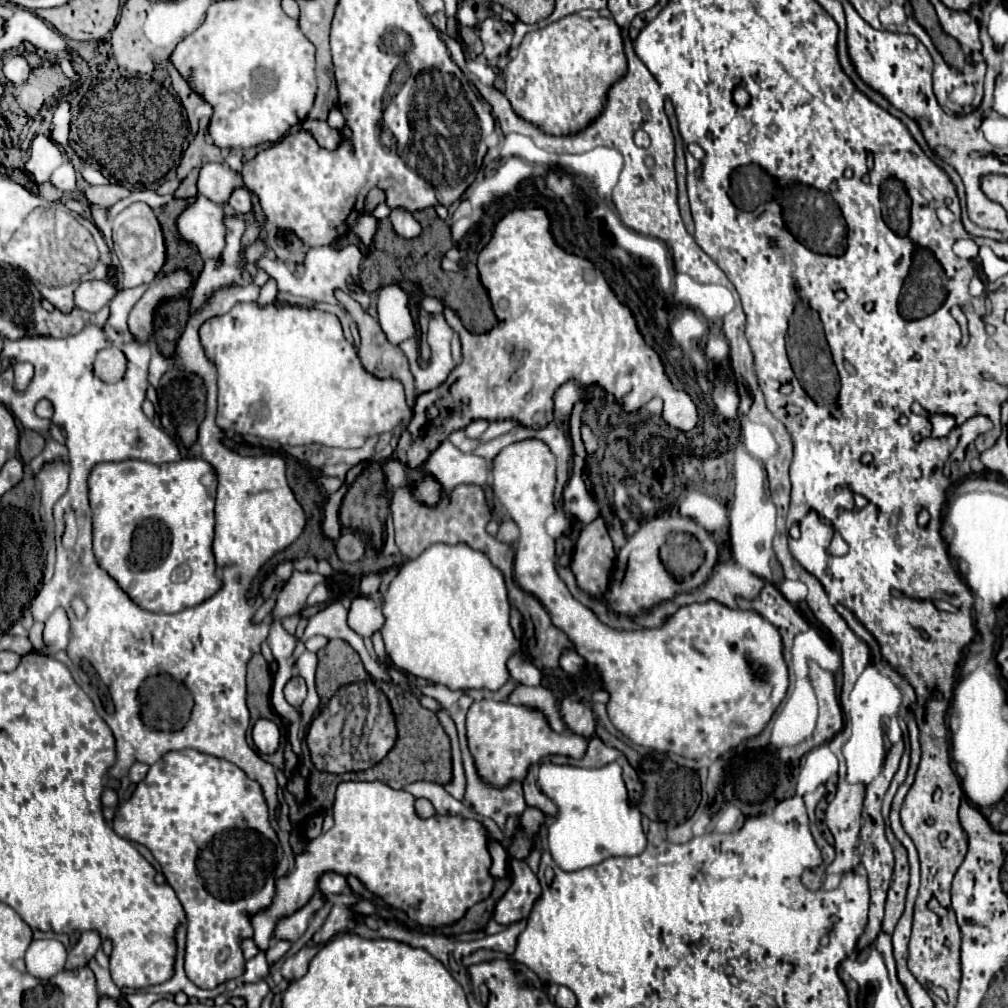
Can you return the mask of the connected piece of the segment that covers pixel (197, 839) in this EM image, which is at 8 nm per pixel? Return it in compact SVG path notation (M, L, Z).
M196 750L168 752L156 764L150 766L146 778L136 786L132 798L126 800L118 808L116 818L114 818L114 832L118 836L122 836L122 838L128 838L128 840L144 844L152 852L152 856L158 860L158 864L162 866L162 874L166 876L166 882L178 894L178 900L182 902L182 906L186 910L186 916L188 916L188 924L186 924L188 944L186 944L186 958L184 958L186 960L184 968L186 968L188 978L200 988L216 988L220 982L226 982L230 978L238 978L244 972L244 956L242 956L240 942L244 938L252 938L252 934L254 934L252 916L258 914L260 910L268 908L272 904L272 900L274 900L274 894L276 894L276 856L282 854L278 836L276 836L276 832L274 832L274 828L270 826L270 820L268 820L268 806L266 806L266 800L264 800L260 784L250 780L238 766L234 766L228 760L222 760L222 758L216 758L216 756L208 756L208 754L202 754L202 752L196 752Z

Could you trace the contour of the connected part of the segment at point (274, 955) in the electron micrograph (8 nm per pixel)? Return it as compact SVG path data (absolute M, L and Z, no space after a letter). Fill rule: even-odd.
M273 938L270 942L269 949L265 952L267 962L270 966L280 960L290 949L290 944L288 940L279 940Z

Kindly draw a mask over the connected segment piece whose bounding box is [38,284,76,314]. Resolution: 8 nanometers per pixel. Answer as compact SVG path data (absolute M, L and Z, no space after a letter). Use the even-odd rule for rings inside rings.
M68 284L68 286L62 286L62 288L38 286L38 290L42 292L42 296L46 300L50 300L64 314L68 314L68 312L74 310L74 288L76 288L76 284Z

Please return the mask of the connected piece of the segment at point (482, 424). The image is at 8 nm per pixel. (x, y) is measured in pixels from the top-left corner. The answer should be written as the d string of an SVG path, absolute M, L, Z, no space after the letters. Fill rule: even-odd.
M476 420L476 422L466 426L466 436L468 438L480 438L488 426L490 426L488 420Z

